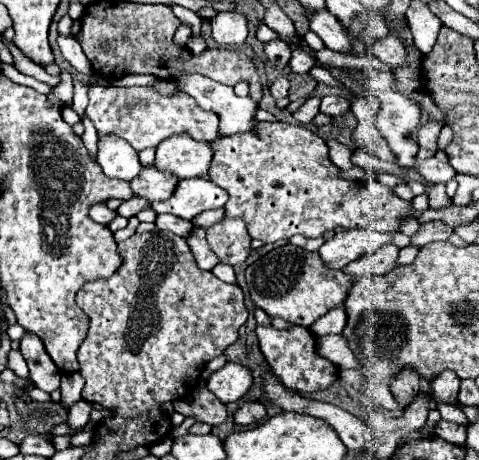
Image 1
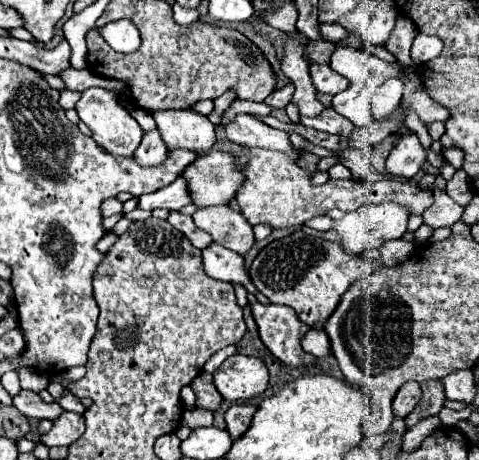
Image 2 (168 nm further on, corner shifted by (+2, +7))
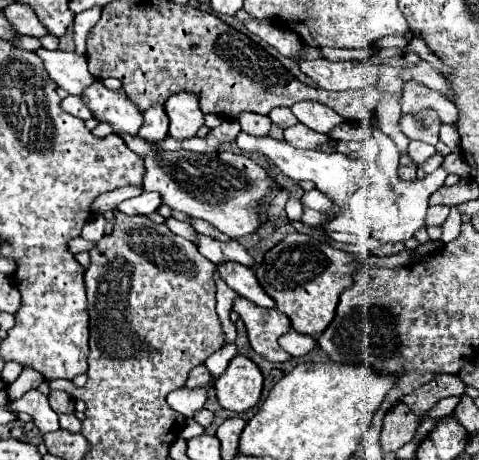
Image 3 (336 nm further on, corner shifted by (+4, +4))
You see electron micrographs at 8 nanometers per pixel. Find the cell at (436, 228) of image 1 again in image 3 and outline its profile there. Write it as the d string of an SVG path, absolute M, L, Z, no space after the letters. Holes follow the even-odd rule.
M430 206L426 214L426 226L442 226L448 218L448 206Z

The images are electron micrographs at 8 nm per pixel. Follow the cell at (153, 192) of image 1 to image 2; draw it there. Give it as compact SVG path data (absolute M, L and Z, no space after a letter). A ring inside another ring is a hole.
M154 129L150 133L144 133L144 137L142 137L134 155L136 155L140 165L158 165L166 159L166 153L168 153L166 143L160 137L160 131Z

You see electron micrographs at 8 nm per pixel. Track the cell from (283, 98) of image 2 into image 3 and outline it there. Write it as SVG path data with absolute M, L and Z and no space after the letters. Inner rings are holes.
M284 106L274 108L268 116L270 116L270 120L272 120L274 124L278 124L278 126L282 126L282 128L294 126L294 124L298 122L298 118L292 114L292 110L290 110L290 108L284 108Z

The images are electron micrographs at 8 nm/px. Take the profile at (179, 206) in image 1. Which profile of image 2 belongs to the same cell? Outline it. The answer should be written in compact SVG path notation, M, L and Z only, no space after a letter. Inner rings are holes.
M178 177L176 181L172 181L170 185L148 193L148 195L140 195L138 197L138 209L168 209L168 211L176 211L184 205L190 203L190 193L186 189L186 183L182 181L182 177Z

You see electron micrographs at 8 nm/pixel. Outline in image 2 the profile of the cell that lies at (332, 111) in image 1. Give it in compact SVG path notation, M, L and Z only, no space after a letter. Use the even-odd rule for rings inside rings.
M312 63L310 65L310 77L312 77L312 83L314 83L316 91L320 91L320 93L336 95L350 85L350 81L346 77L338 75L330 65Z

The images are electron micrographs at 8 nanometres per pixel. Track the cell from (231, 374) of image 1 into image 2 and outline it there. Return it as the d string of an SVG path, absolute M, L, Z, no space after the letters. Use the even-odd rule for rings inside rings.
M236 353L214 373L214 385L228 401L258 397L268 387L268 369L260 359Z

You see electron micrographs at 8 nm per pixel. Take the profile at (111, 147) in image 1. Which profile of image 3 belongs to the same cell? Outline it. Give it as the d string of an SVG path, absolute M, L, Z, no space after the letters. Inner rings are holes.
M96 80L88 88L84 88L80 100L98 122L110 124L114 134L138 136L138 130L144 118L142 118L142 112L130 102L126 94L108 90L102 82Z

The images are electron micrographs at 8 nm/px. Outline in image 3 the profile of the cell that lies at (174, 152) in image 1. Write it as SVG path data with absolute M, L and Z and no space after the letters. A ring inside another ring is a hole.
M180 92L168 98L164 110L170 118L168 136L174 140L188 140L194 138L200 126L204 126L204 114L198 108L196 96L192 92Z

